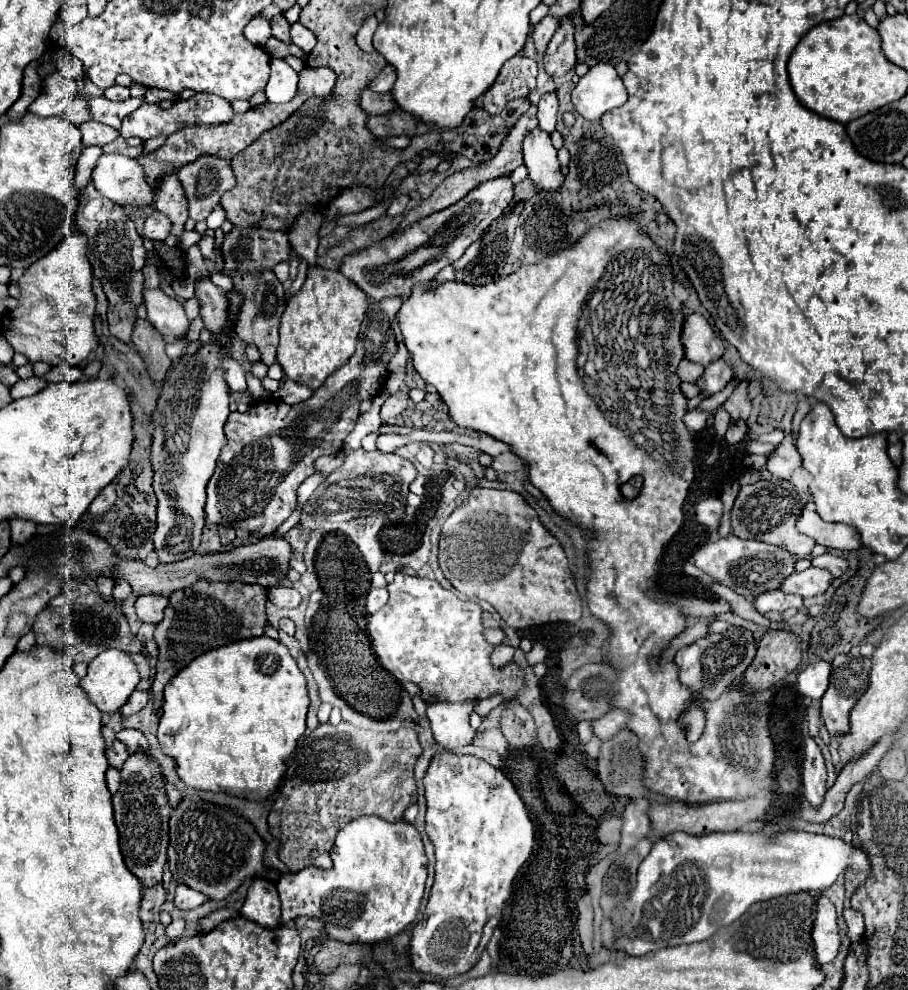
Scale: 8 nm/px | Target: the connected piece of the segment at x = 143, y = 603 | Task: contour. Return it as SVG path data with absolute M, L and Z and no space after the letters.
M145 594L145 596L139 596L137 598L135 612L137 612L137 616L139 616L141 622L157 624L157 622L161 622L161 616L163 616L163 610L165 610L167 602L169 602L167 596L161 596L161 594Z

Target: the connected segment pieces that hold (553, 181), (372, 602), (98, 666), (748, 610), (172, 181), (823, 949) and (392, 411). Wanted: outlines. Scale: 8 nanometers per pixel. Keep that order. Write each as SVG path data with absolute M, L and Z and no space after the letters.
M537 126L529 136L525 136L521 146L529 178L545 190L557 190L563 182L563 174L559 172L557 150L553 148L549 134Z
M373 588L369 594L367 594L367 610L369 614L377 612L379 608L383 608L387 602L387 588Z
M105 650L95 656L79 686L101 712L117 712L139 684L139 672L129 654Z
M713 584L713 586L709 586L709 588L711 588L717 596L725 598L725 600L733 606L733 612L735 612L735 614L739 614L741 618L751 620L751 622L755 622L755 624L759 624L759 626L769 628L771 622L769 622L763 614L759 614L749 600L745 600L745 598L739 596L739 594L735 594L731 588L727 588L727 586L723 586L723 584Z
M177 172L163 176L163 180L159 182L159 190L155 192L155 208L169 216L173 224L173 234L181 236L183 224L187 220L187 198L177 180Z
M825 896L817 898L817 920L813 924L813 942L819 964L829 964L835 960L841 946L841 936L835 906Z
M399 390L397 394L389 396L381 408L381 418L383 420L389 420L389 418L395 418L399 416L405 408L409 406L409 394L405 390Z

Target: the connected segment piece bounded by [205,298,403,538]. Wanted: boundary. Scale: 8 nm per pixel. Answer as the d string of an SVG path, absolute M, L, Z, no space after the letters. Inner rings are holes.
M389 298L389 300L381 300L381 302L373 302L373 304L369 304L369 310L367 310L365 320L363 320L363 324L361 324L361 332L359 332L359 340L357 340L357 350L355 350L353 358L349 360L349 364L351 364L351 362L355 364L353 370L347 372L347 368L345 368L345 376L343 376L343 372L341 372L343 368L339 368L339 374L337 374L337 376L331 374L331 376L325 380L325 384L323 384L323 386L321 386L321 388L319 388L319 390L317 390L309 400L299 402L299 404L293 404L293 406L289 406L289 404L285 404L285 402L281 402L281 400L269 400L269 402L261 400L261 402L253 402L253 404L249 406L249 410L243 412L243 414L241 414L241 412L231 412L231 414L229 414L227 424L225 424L227 444L225 444L225 448L221 450L221 456L219 456L219 460L217 460L217 468L215 468L215 472L213 472L213 476L211 476L209 484L207 484L207 504L205 504L205 514L207 514L207 520L205 520L205 522L207 522L207 528L217 530L219 526L233 526L233 524L227 522L227 520L241 520L241 522L239 522L239 528L241 528L241 530L247 530L247 532L251 532L251 534L263 538L263 536L273 534L273 532L275 532L275 530L277 530L277 528L279 528L279 526L281 526L281 524L291 516L291 512L295 510L297 488L299 488L299 484L301 484L305 478L309 478L309 476L313 474L313 462L315 462L319 456L323 456L323 454L337 454L337 452L341 450L345 436L353 430L353 426L355 426L355 422L357 422L357 418L359 418L359 402L361 402L361 400L367 400L367 398L373 398L373 396L377 394L377 390L385 384L385 374L387 374L389 358L397 352L393 320L395 320L395 314L399 312L401 304L403 304L401 298Z

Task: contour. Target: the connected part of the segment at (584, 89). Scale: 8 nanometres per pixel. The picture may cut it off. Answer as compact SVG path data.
M597 64L573 90L575 112L585 120L599 120L605 112L625 104L627 90L611 64Z

